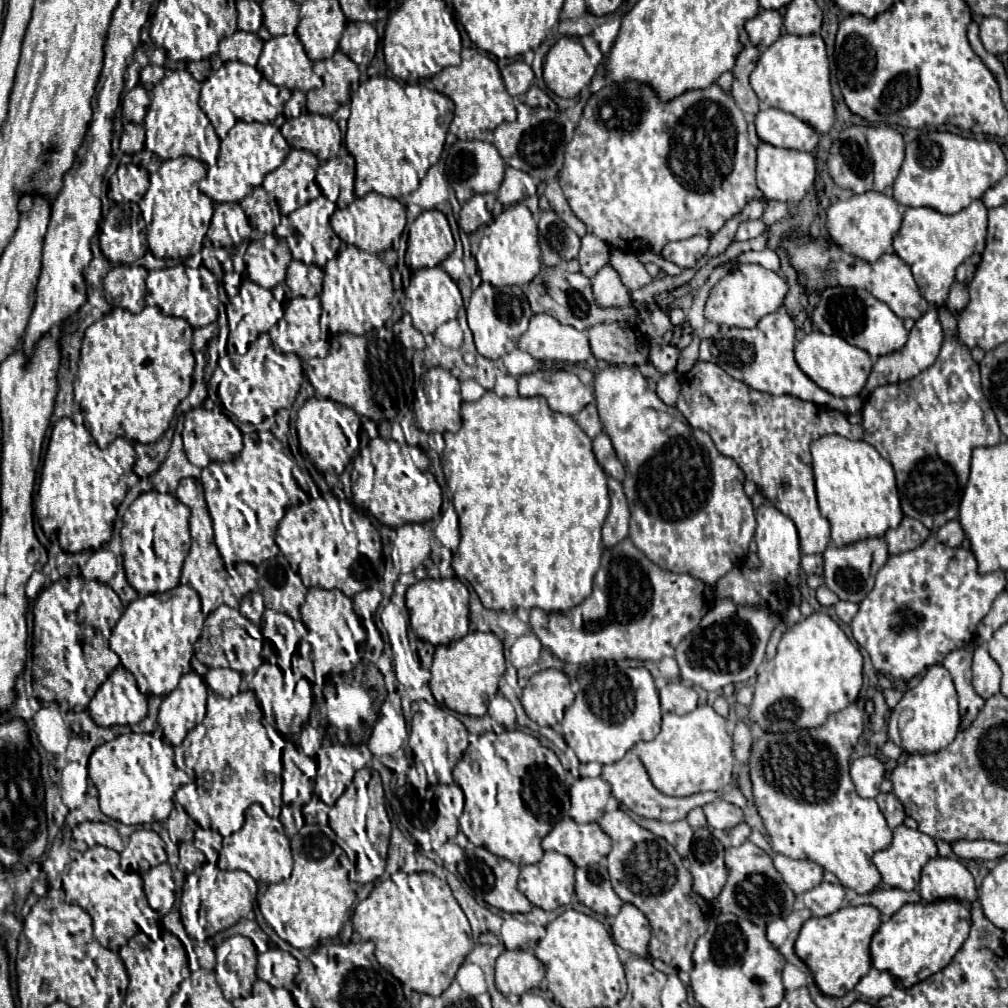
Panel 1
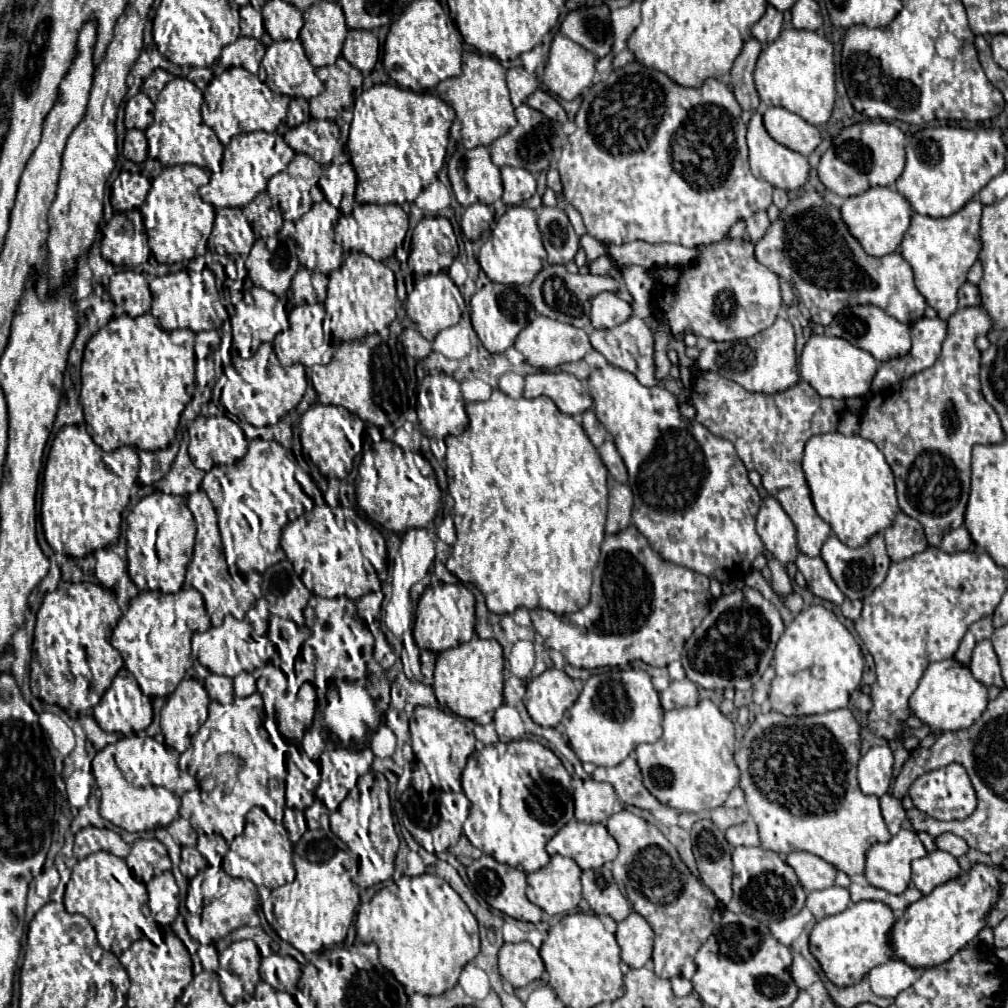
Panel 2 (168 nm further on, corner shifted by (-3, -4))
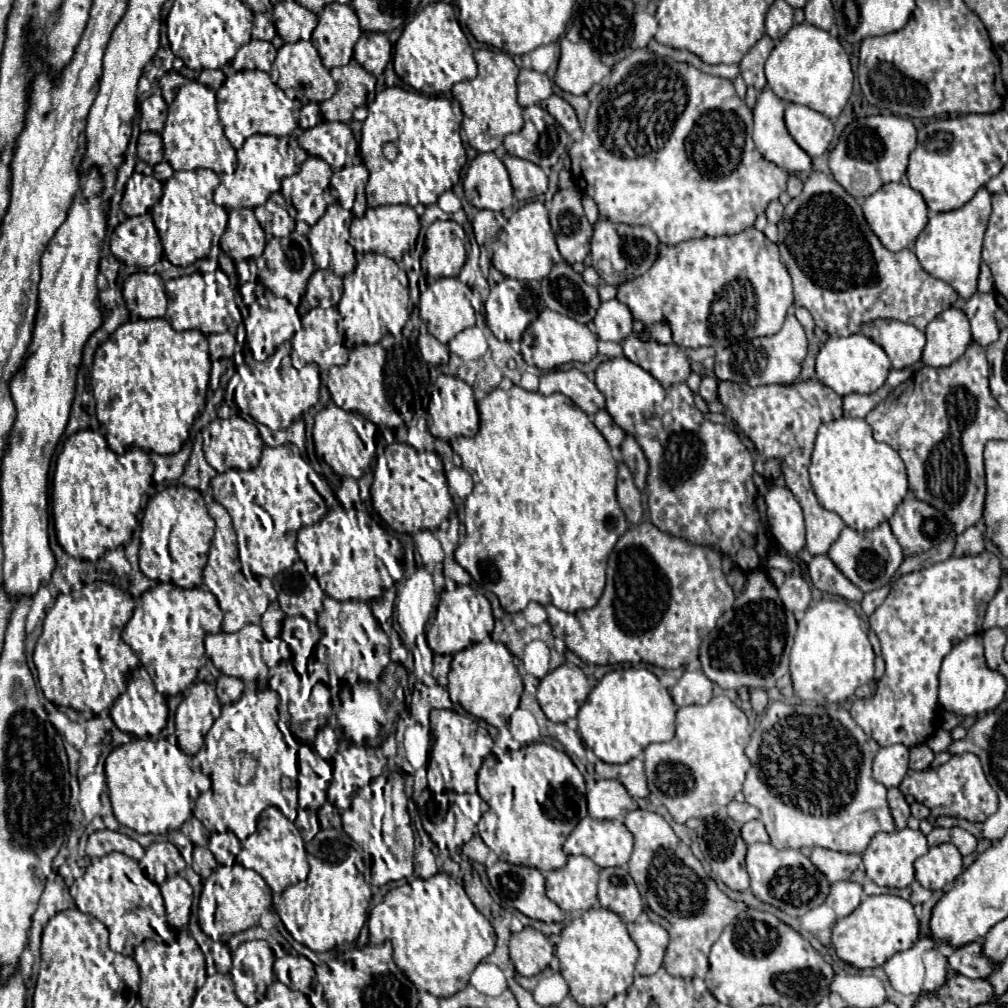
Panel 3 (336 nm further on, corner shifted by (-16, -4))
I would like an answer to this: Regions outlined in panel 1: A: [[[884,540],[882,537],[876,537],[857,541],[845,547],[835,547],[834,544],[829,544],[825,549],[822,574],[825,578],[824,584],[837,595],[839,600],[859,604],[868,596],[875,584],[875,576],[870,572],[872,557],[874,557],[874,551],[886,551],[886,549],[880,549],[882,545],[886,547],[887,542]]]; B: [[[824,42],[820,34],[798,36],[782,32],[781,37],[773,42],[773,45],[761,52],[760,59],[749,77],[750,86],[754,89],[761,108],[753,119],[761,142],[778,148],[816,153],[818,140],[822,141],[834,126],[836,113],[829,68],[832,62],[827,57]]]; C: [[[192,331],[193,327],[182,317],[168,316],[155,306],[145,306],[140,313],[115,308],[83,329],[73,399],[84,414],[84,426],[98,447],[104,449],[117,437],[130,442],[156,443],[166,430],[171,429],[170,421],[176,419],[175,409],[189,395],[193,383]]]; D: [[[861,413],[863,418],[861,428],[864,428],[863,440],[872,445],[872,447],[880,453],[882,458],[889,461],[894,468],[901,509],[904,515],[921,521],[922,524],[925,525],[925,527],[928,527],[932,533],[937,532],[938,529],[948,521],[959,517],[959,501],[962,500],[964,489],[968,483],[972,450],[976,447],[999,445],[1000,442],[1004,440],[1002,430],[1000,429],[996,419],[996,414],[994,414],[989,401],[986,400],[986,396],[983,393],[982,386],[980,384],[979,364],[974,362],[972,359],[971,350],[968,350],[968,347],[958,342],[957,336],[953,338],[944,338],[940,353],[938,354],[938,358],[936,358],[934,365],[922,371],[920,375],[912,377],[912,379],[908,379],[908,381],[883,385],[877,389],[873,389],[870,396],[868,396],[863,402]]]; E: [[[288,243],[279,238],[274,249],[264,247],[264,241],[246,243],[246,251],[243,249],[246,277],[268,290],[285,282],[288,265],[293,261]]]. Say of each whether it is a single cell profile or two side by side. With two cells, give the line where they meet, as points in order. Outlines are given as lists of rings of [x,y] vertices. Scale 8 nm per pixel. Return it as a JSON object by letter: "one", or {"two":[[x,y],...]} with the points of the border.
{"A":"one","B":{"two":[[761,110],[772,107],[790,112],[806,122],[822,138]]},"C":"one","D":"one","E":"one"}

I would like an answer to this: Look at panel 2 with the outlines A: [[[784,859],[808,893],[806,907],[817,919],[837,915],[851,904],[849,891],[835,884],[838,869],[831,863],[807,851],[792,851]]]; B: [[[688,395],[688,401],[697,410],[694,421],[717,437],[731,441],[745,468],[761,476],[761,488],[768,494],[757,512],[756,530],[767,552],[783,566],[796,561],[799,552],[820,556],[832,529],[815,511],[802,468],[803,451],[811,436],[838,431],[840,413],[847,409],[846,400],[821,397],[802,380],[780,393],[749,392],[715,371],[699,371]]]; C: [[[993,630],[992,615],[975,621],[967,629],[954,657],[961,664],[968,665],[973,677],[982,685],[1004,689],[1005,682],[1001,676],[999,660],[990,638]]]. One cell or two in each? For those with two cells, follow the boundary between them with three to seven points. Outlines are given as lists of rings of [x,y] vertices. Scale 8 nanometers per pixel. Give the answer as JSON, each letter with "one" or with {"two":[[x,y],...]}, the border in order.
{"A":{"two":[[834,884],[820,889],[807,892]]},"B":{"two":[[768,494],[780,504],[792,522],[795,530],[796,545],[800,551]]},"C":{"two":[[989,638],[981,639],[972,648],[967,664]]}}

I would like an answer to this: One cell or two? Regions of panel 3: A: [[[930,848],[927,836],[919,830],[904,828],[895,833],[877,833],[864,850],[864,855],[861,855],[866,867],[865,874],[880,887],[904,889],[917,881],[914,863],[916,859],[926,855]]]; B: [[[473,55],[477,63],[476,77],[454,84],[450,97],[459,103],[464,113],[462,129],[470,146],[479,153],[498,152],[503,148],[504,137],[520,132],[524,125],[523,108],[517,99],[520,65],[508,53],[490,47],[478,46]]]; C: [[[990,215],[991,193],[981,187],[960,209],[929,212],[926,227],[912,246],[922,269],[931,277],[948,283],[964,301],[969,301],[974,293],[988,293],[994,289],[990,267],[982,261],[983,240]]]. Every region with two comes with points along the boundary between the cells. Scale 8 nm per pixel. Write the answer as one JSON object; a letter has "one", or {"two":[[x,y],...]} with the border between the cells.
{"A":"one","B":"one","C":{"two":[[983,262],[979,267],[977,291]]}}

